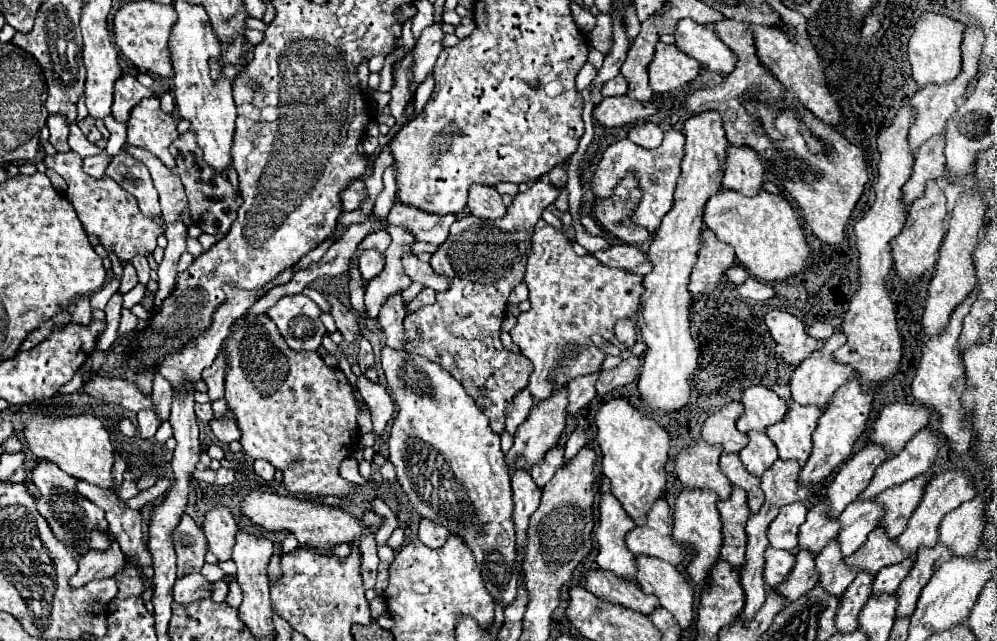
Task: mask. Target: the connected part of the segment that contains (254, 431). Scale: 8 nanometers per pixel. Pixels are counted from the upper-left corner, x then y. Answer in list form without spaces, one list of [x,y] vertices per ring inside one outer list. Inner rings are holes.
[[[245,313],[231,327],[231,335],[223,343],[227,355],[225,367],[225,401],[241,431],[239,443],[251,459],[265,459],[283,471],[285,487],[291,495],[351,495],[353,483],[339,477],[339,463],[357,451],[357,401],[339,367],[329,367],[315,351],[293,351],[267,313]]]

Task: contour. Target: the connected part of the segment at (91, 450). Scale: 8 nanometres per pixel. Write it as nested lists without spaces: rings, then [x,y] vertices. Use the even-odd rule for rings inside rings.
[[[33,411],[25,415],[25,439],[39,459],[49,459],[71,477],[99,485],[103,489],[115,489],[113,483],[115,447],[111,443],[109,431],[97,417],[91,415],[55,417],[45,411]]]

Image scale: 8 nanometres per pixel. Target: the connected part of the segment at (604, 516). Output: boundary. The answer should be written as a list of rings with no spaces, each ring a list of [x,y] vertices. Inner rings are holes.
[[[609,493],[601,495],[599,513],[599,529],[595,531],[595,541],[599,545],[597,567],[615,573],[619,579],[635,581],[635,557],[625,545],[625,535],[635,527],[633,519]]]

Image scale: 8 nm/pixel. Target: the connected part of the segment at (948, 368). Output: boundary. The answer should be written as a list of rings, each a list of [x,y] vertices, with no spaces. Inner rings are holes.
[[[973,289],[967,295],[967,299],[955,307],[945,331],[931,337],[925,343],[917,375],[911,383],[915,401],[923,403],[927,409],[931,409],[939,415],[939,427],[937,429],[951,441],[951,447],[957,455],[965,455],[969,451],[969,441],[971,441],[969,423],[965,423],[965,407],[961,407],[961,395],[965,391],[965,369],[963,369],[963,359],[957,351],[957,343],[959,343],[959,333],[961,333],[961,321],[969,313],[969,307],[973,305],[973,301],[977,297],[975,291],[977,289]]]

